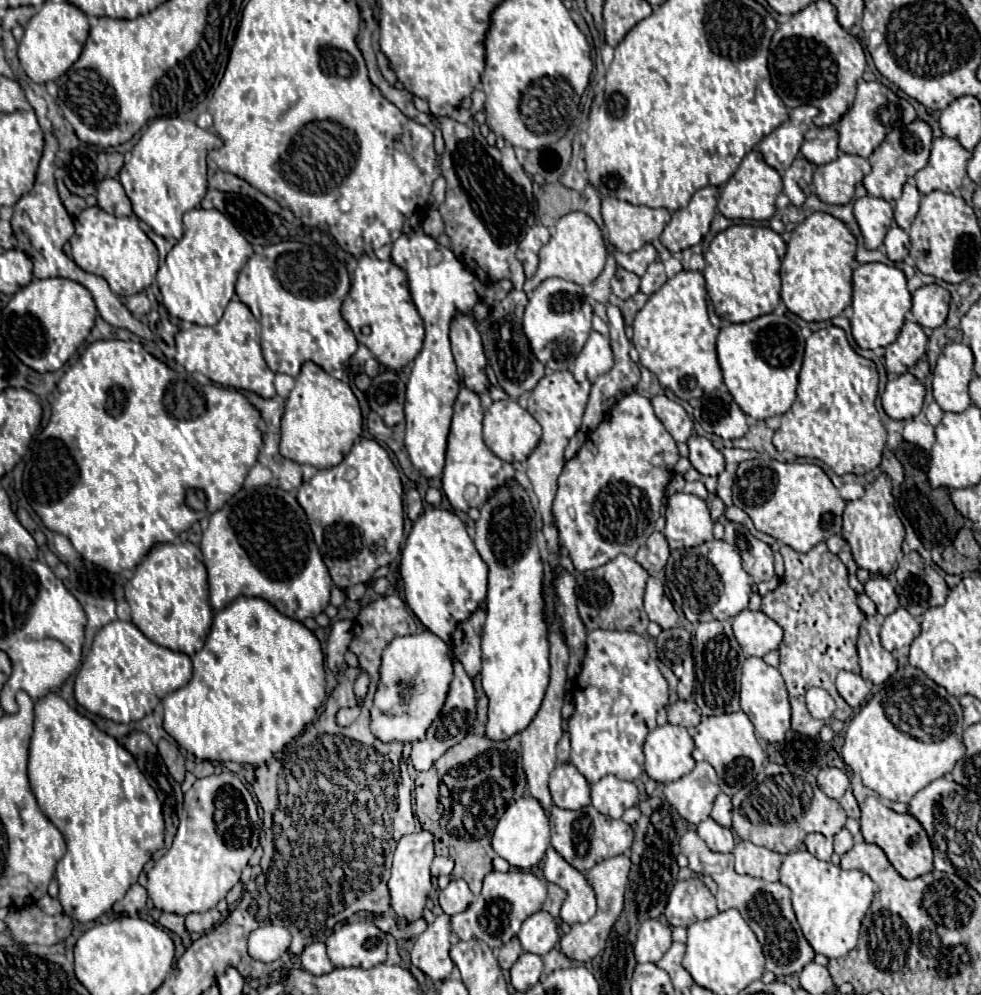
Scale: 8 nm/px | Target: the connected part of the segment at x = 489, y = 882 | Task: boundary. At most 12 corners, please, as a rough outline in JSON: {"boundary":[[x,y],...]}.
{"boundary":[[489,872],[451,918],[461,940],[501,948],[541,910],[547,882]]}

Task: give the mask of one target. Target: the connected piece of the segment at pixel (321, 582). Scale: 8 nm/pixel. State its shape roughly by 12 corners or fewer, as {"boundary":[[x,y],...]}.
{"boundary":[[239,490],[199,548],[215,610],[301,622],[331,576],[291,492]]}

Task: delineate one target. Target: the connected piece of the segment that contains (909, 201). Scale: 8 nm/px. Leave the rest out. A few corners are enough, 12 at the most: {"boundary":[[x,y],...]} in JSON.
{"boundary":[[907,182],[895,202],[895,222],[905,232],[919,212],[921,192]]}

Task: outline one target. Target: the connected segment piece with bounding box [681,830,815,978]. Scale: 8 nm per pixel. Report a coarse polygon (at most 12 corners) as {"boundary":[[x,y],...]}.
{"boundary":[[681,838],[689,870],[717,884],[717,908],[735,908],[777,978],[815,952],[791,908],[791,890],[737,874],[733,854]]}

